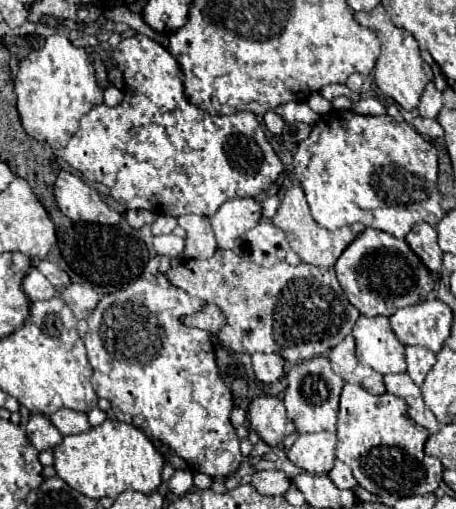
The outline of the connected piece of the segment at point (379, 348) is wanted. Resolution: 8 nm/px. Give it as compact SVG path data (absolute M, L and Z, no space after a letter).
M359 317L357 323L353 325L353 339L355 339L355 355L359 359L359 363L369 365L371 369L379 371L379 373L403 373L407 369L405 363L405 347L399 343L399 339L395 337L395 333L389 327L389 319L387 317Z

